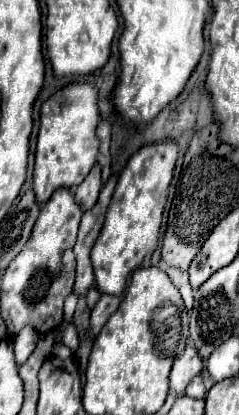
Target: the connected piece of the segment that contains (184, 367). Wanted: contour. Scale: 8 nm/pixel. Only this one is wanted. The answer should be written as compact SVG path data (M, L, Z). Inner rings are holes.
M188 344L184 354L176 358L172 374L170 374L170 390L174 390L178 396L184 396L184 388L186 384L200 374L204 368L204 360L202 356L196 352L194 344Z

